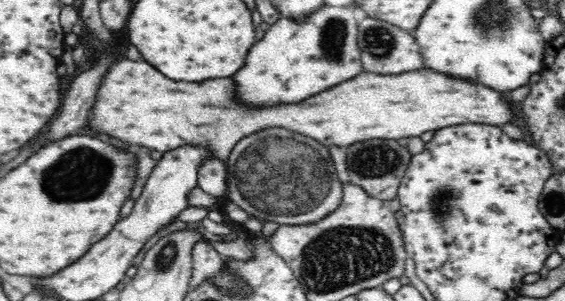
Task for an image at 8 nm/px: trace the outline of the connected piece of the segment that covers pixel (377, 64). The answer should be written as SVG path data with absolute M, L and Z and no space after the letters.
M367 17L359 24L357 41L360 47L362 68L367 73L393 75L426 68L416 39L409 31L388 22Z

